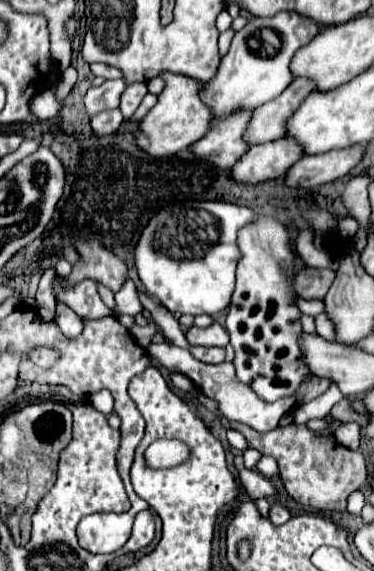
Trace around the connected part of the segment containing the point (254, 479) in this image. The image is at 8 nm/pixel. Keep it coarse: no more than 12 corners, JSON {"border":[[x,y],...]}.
{"border":[[235,458],[239,480],[245,492],[257,498],[277,498],[279,490],[265,476],[243,466]]}

